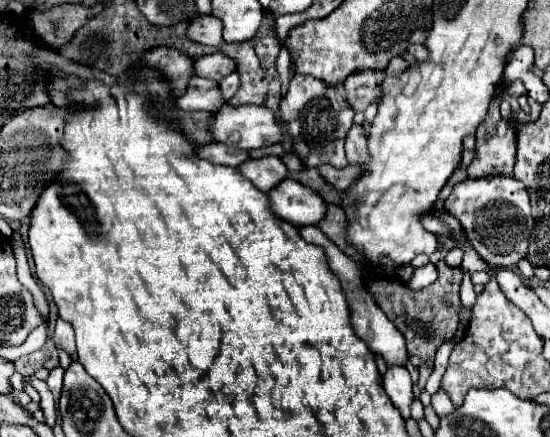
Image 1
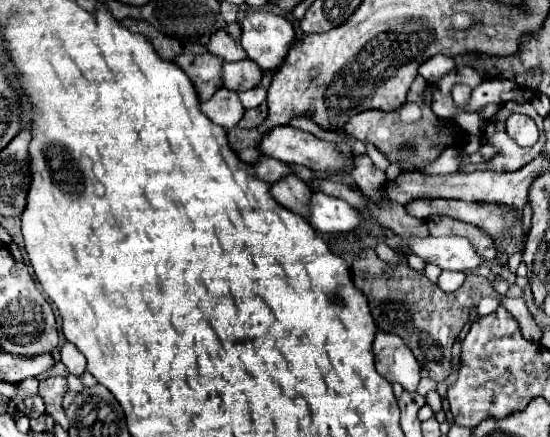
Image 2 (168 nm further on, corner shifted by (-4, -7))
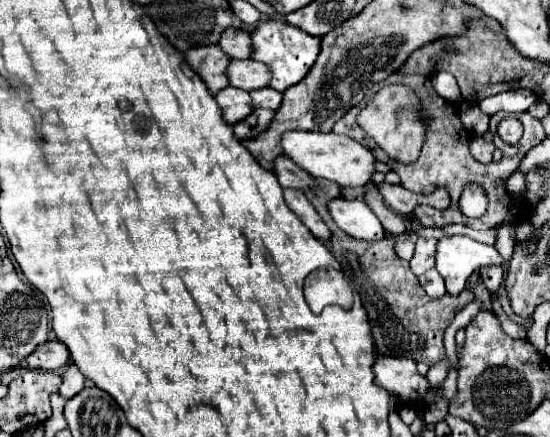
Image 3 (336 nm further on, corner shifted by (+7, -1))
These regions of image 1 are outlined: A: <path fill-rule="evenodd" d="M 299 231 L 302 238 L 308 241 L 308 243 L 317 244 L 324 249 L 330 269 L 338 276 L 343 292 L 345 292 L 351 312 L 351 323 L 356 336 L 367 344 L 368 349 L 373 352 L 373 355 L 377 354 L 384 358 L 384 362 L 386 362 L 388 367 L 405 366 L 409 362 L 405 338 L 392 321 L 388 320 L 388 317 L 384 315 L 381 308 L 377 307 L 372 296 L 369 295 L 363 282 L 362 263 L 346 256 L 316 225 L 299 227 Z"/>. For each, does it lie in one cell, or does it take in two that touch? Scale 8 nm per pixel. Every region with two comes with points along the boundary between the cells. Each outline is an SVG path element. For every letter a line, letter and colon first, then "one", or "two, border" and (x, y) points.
A: one

